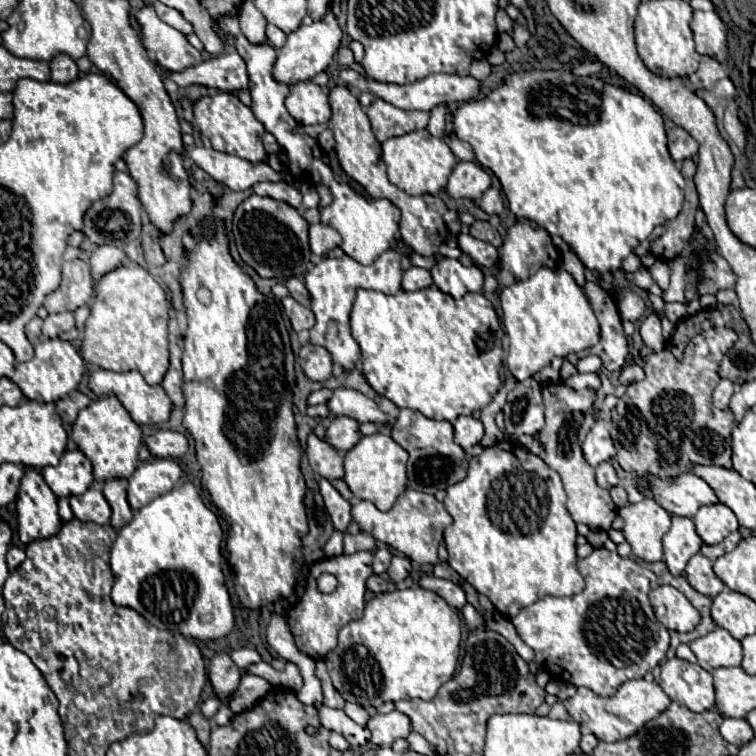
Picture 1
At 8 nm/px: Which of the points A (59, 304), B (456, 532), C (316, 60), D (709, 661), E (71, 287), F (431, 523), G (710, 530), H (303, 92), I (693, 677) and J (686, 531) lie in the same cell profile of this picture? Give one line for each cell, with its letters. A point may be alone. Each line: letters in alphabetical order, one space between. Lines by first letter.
A E
B
C
D
F
G
H
I
J

